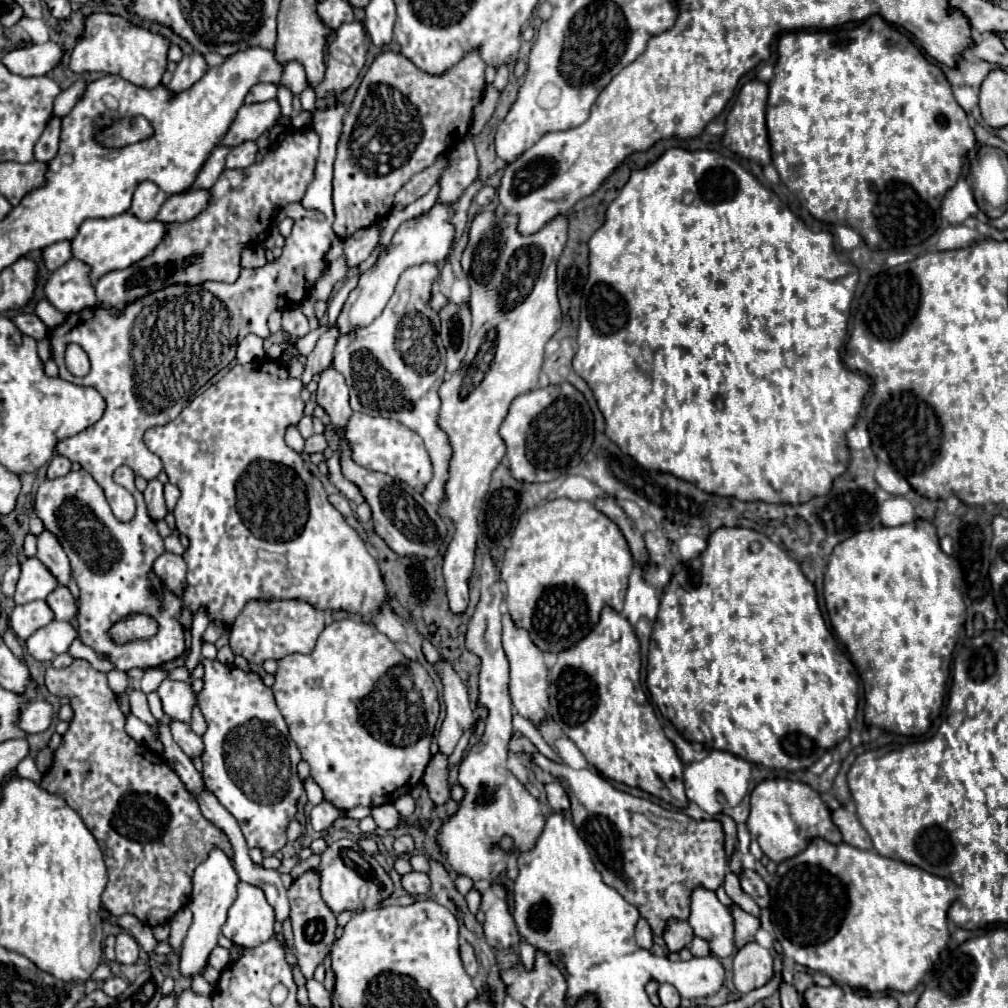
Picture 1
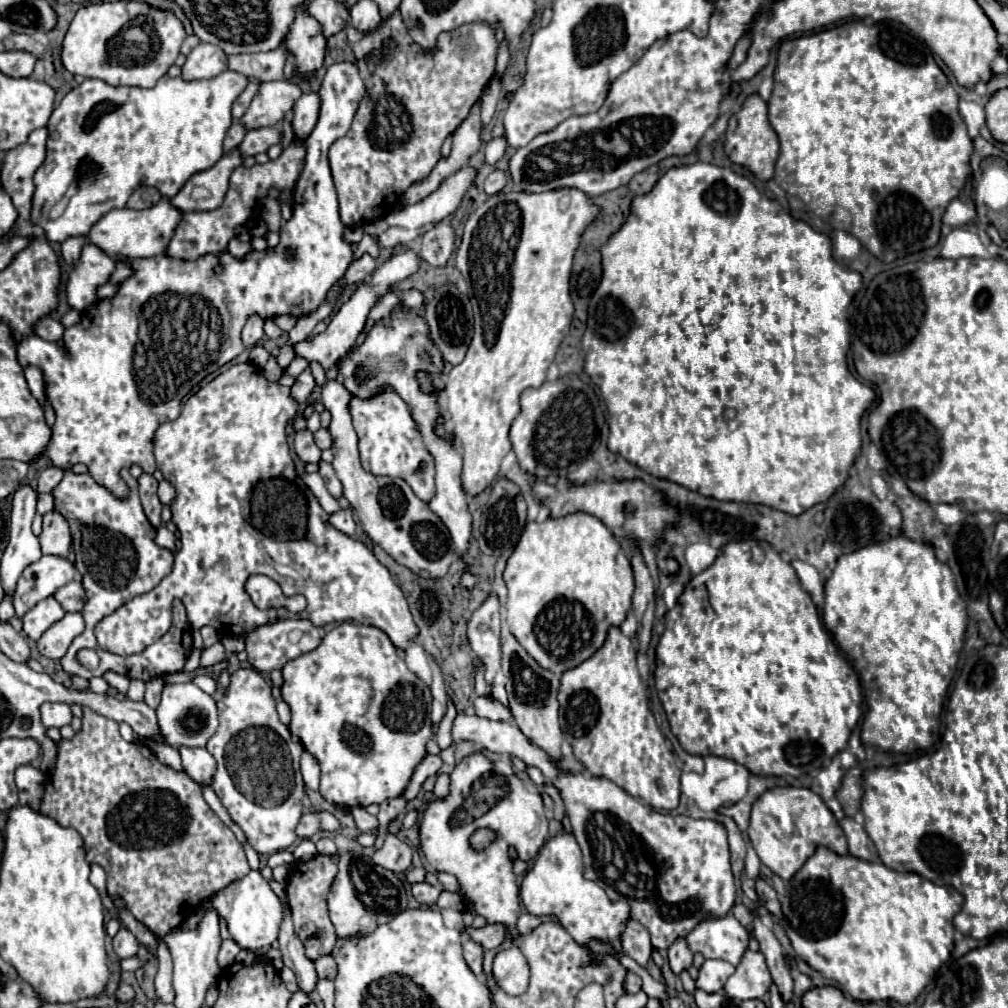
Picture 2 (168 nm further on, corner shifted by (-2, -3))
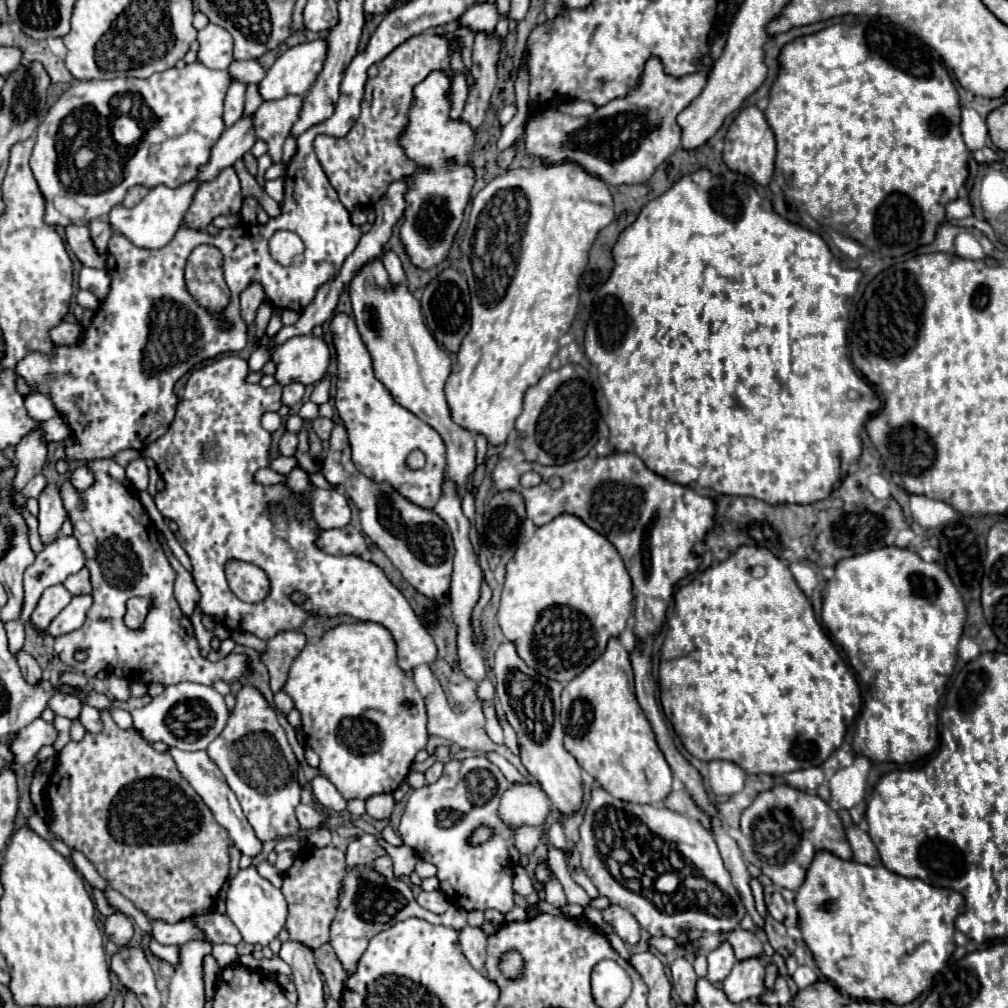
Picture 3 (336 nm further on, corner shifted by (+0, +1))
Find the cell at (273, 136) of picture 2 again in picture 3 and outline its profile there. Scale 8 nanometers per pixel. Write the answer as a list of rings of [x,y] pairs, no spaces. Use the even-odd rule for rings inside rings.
[[[287,95],[285,99],[263,101],[255,113],[255,137],[263,139],[269,145],[269,157],[273,163],[283,163],[281,147],[293,123],[299,119],[301,105],[301,95]]]

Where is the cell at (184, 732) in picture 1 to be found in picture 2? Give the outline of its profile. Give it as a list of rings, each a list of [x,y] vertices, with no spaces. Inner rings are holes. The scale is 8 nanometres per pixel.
[[[181,747],[185,773],[197,783],[211,783],[211,775],[215,773],[215,759],[205,747]]]

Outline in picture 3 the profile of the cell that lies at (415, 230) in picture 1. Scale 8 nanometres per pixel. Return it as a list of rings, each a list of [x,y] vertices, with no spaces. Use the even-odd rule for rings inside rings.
[[[301,335],[275,347],[271,361],[275,363],[275,381],[289,385],[291,381],[311,385],[323,379],[329,367],[329,347],[321,337]]]

